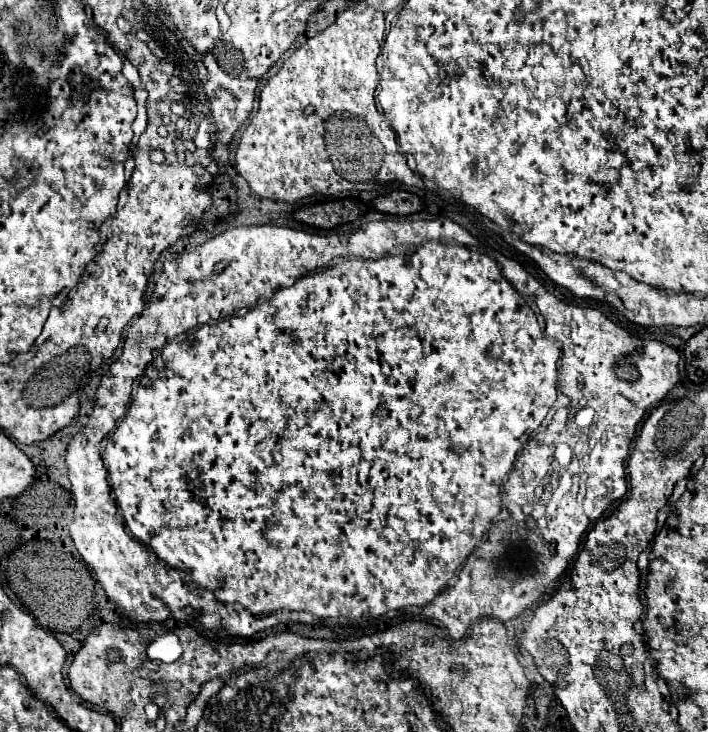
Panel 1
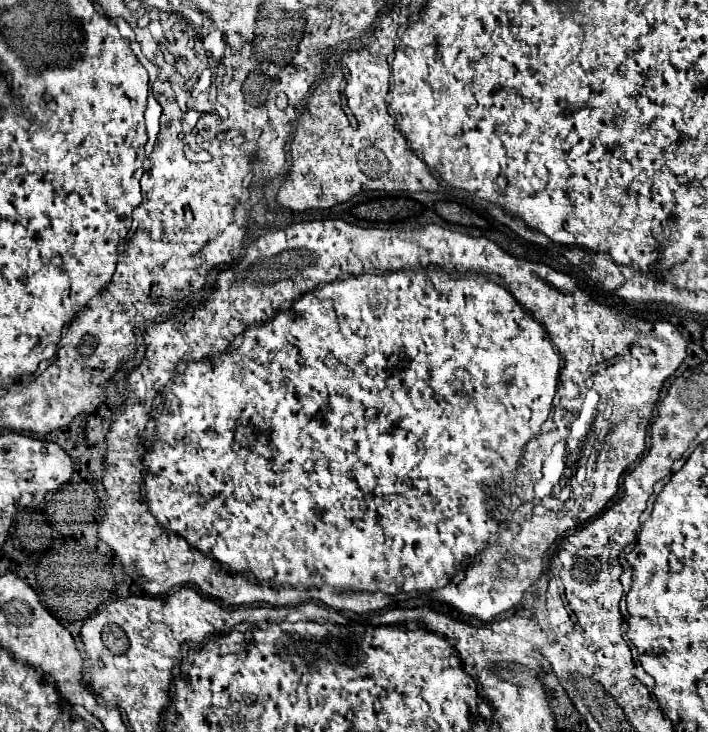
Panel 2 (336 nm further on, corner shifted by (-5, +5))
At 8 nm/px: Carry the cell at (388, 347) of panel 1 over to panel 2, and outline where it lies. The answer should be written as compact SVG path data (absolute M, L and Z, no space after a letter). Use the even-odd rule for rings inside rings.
M314 220L314 222L292 224L292 226L288 226L288 228L274 230L274 232L268 232L268 234L260 236L258 240L254 240L254 242L246 248L246 254L242 256L242 262L238 260L238 262L232 264L230 268L218 272L214 288L208 290L208 296L202 300L200 308L194 308L194 314L192 314L186 322L184 322L182 316L176 316L176 318L168 318L168 320L158 322L158 324L152 324L152 326L148 326L148 328L142 332L142 338L144 338L144 344L146 344L146 354L144 354L142 362L140 362L136 368L132 368L132 370L126 372L126 380L124 380L124 382L126 382L126 388L128 388L128 398L126 398L126 402L124 402L122 406L116 408L114 418L112 418L112 426L110 426L110 430L108 430L108 434L106 434L106 446L108 446L108 448L106 448L106 452L104 452L104 466L106 466L106 468L104 468L104 474L102 474L102 486L104 486L104 490L106 490L106 516L104 516L102 522L98 524L98 538L100 538L102 542L106 542L106 544L116 552L118 560L120 560L122 566L124 566L124 572L126 572L132 580L136 580L136 582L138 582L148 594L152 594L152 596L156 596L156 594L166 594L166 592L172 592L172 590L178 590L180 586L186 586L186 584L194 584L194 586L198 586L204 594L214 596L214 598L220 598L220 600L222 600L224 604L228 604L228 606L244 606L244 604L254 604L254 602L266 602L266 604L272 604L272 606L286 606L286 604L296 604L296 602L300 602L300 600L306 600L306 596L296 598L294 588L276 588L276 586L264 586L264 584L258 584L258 582L256 582L256 580L274 580L274 585L278 584L278 586L286 586L286 584L288 584L287 587L296 586L296 588L312 588L312 586L318 586L318 584L326 584L326 586L340 588L340 590L352 590L352 592L340 592L340 594L334 594L334 592L332 592L330 598L324 596L324 594L318 594L318 590L308 590L308 600L322 600L322 602L328 604L328 606L336 606L335 608L337 610L348 610L356 612L356 614L364 614L364 612L372 612L387 607L394 600L394 597L386 594L396 594L396 592L400 592L400 590L402 590L402 592L428 592L428 590L436 590L436 588L442 588L442 590L436 590L436 598L438 598L438 600L442 600L442 602L454 606L456 610L460 610L460 612L464 612L464 614L476 616L476 618L480 618L480 620L484 620L484 622L490 622L494 616L498 616L498 614L502 614L502 612L514 608L514 606L522 600L522 594L524 594L524 592L526 592L526 590L540 578L540 574L542 574L542 558L544 558L544 552L552 546L552 542L554 542L558 536L562 536L564 532L568 532L568 524L576 526L576 524L588 522L588 518L598 516L598 514L606 508L606 504L618 494L620 476L628 470L630 464L634 464L634 460L636 460L636 458L644 452L644 448L646 448L646 442L644 442L644 438L646 438L646 426L648 426L650 416L652 416L652 410L654 410L654 406L656 406L660 388L662 388L664 380L666 380L670 374L674 374L676 368L678 368L678 366L682 364L682 360L686 358L686 340L680 336L680 332L678 332L670 322L664 322L664 320L660 320L660 322L644 322L644 320L638 320L638 318L620 314L620 312L616 312L616 310L612 310L612 308L608 308L608 306L600 306L598 302L594 302L594 300L592 300L586 292L582 292L580 288L576 288L576 290L572 290L572 292L568 292L568 290L566 290L566 292L564 292L564 290L558 290L558 288L554 288L554 286L550 284L550 280L548 280L548 270L552 270L552 268L548 268L546 264L540 264L540 262L528 262L528 260L510 256L510 254L504 252L498 244L494 244L492 240L488 240L488 238L484 238L484 236L480 236L480 238L476 238L476 236L468 236L468 234L462 234L462 232L456 232L456 230L442 228L442 226L438 226L438 224L426 224L426 226L416 228L416 230L412 230L412 228L406 228L406 230L386 228L386 230L382 230L382 228L362 228L360 226L354 226L354 224L348 224L348 222L344 222L344 220ZM430 264L434 264L434 266L430 266ZM420 266L422 266L422 268L420 268ZM426 266L428 266L428 268L436 268L436 266L438 266L438 268L444 268L444 270L424 270ZM368 268L372 268L374 272L382 272L382 274L368 274L368 272L362 274L362 270L368 270ZM400 268L404 268L404 270L400 270ZM406 268L412 268L412 270L406 270ZM386 270L396 270L396 272L386 272ZM452 270L458 270L458 272L474 270L474 272L480 272L480 274L462 274L462 276L458 274L458 276L452 276L452 274L448 274L448 272L452 272ZM352 274L360 274L360 276L352 276ZM482 274L498 274L498 276L502 276L502 278L504 278L504 284L506 284L506 288L512 292L512 296L510 296L510 292L508 292L502 284L490 280L488 276L482 276ZM346 276L350 276L350 278L346 278ZM340 278L344 278L344 280L340 280ZM334 280L336 280L336 282L334 282ZM324 282L330 282L330 284L324 284ZM320 284L324 284L324 286L322 286L322 288L316 288L316 286L320 286ZM314 288L316 288L316 290L314 290ZM310 290L314 290L314 292L310 292ZM306 292L308 292L308 294L306 294ZM302 294L304 294L304 296L302 296ZM300 296L302 296L302 298L300 298ZM298 298L300 298L300 300L298 300ZM282 302L285 303L282 304ZM518 302L520 302L524 308L528 308L532 314L530 314L528 310L524 310ZM278 308L280 309L278 310ZM276 310L278 311L276 312ZM274 312L276 312L276 316L274 316ZM270 316L274 316L274 318L270 318ZM268 318L270 318L270 320L268 320ZM534 318L538 318L538 322L536 322ZM264 320L266 320L266 322L264 322ZM260 322L262 322L262 324L260 324ZM254 324L256 324L256 326L254 326ZM248 326L252 326L252 328L248 328ZM246 328L248 328L248 330L246 330ZM544 328L546 328L548 334L546 334ZM244 330L246 330L246 332L244 332ZM238 334L242 335L239 337ZM234 336L238 336L238 338L234 340ZM232 342L233 345L230 346ZM228 346L230 347L228 348ZM226 348L228 349L226 350ZM224 350L226 350L226 352L224 352ZM218 352L222 353L219 354ZM208 356L211 357L208 358ZM188 358L194 358L194 360L198 360L198 362L188 361L186 363L180 363L180 360L188 360ZM202 358L206 359L202 360ZM176 366L178 366L178 371L174 376ZM172 376L174 376L173 380ZM174 380L178 380L178 382ZM156 395L162 396L162 398L158 398ZM154 398L155 406L154 403L152 404ZM157 401L159 401L159 404L157 404ZM140 402L143 402L143 404L146 405L143 405L142 407ZM152 406L153 410L151 411ZM560 407L568 409L567 412L564 410L557 410L563 409ZM149 413L151 416L148 415ZM586 414L588 414L588 416L586 416ZM592 414L594 414L594 418L590 418ZM146 424L148 424L147 427ZM582 428L584 428L586 432L582 432ZM144 430L146 430L144 434L146 435L148 443L144 456L140 458L140 454L138 453L138 442L144 440L144 438L142 438L142 432L144 432ZM550 430L554 430L554 432L558 434L558 442L550 448L550 454L542 460L542 478L540 478L536 484L534 484L534 482L528 482L528 480L530 480L530 478L528 478L528 466L524 468L524 466L520 464L520 462L530 462L532 444L528 444L528 442L530 442L530 438L534 438L536 434L550 432ZM143 471L144 490L148 490L148 494L146 494L148 500L146 500L146 502L141 500ZM524 480L526 480L526 482L524 482ZM146 504L148 504L148 508L146 508ZM148 510L150 510L150 512L148 512ZM150 514L152 514L152 516L150 516ZM154 518L156 518L156 520L154 520ZM166 520L168 520L168 526L170 526L170 530L172 530L172 532L168 532L168 534L164 534L164 530L162 530L162 528L166 528ZM158 522L162 524L162 528L160 528ZM174 532L176 532L176 534L174 534ZM496 532L498 532L498 534L496 534ZM178 534L180 534L184 540L182 540ZM186 542L188 542L192 548L190 548ZM196 548L198 548L204 556L202 556ZM478 552L480 552L480 560L478 560L476 564L472 564L472 560L476 558ZM210 558L212 558L212 560L210 560ZM214 560L216 560L216 562L214 562ZM218 562L220 562L220 564ZM222 564L226 564L232 571L223 568ZM470 564L472 564L472 566L470 566ZM468 566L470 566L470 568L468 568ZM466 568L468 568L468 570L466 570ZM462 570L466 570L464 578L462 578L460 582L450 582L450 580L452 580L458 572L462 572ZM242 572L250 573L242 574ZM252 576L256 576L256 580L254 580ZM446 584L448 584L448 586L446 586ZM444 586L446 586L446 588L444 588ZM358 590L360 590L360 592L358 592ZM362 590L366 591L362 592ZM382 592L384 592L384 594L382 594ZM334 596L336 596L336 598L334 598ZM338 602L340 602L340 606L338 606Z

